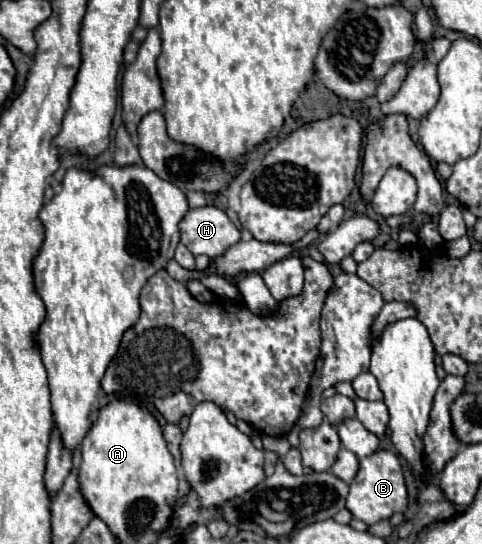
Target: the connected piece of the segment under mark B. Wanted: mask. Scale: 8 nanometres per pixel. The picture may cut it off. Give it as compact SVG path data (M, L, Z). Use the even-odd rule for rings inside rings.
M376 451L370 457L360 459L358 475L350 483L350 493L346 499L346 509L352 513L352 517L364 521L366 525L372 525L382 519L390 519L392 513L404 513L406 507L408 491L398 457L392 451Z

